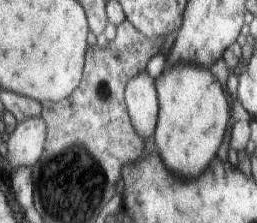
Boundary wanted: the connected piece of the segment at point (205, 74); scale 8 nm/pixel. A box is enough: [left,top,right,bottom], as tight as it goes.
[155,61,232,177]

